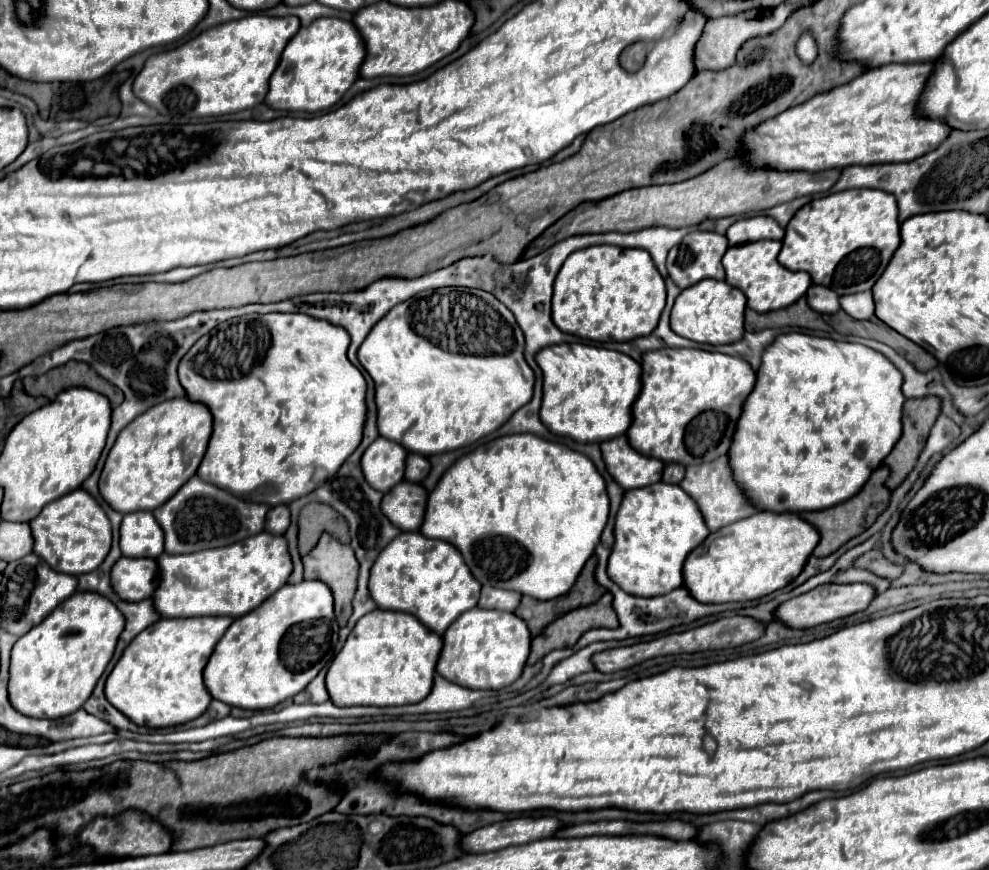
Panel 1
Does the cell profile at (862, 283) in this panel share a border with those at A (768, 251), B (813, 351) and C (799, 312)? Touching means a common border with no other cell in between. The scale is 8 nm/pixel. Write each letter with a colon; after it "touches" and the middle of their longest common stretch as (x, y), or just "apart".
A: touches (788, 268)
B: apart
C: apart

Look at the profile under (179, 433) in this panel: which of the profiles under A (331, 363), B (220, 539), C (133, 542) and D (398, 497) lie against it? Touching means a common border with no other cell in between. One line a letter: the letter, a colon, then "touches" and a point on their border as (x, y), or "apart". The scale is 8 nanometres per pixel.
A: touches (211, 426)
B: touches (175, 493)
C: touches (137, 510)
D: apart

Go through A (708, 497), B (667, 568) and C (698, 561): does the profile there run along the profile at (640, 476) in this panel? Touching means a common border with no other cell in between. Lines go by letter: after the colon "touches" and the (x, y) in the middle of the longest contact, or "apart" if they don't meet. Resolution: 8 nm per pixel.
A: apart
B: touches (642, 487)
C: apart

